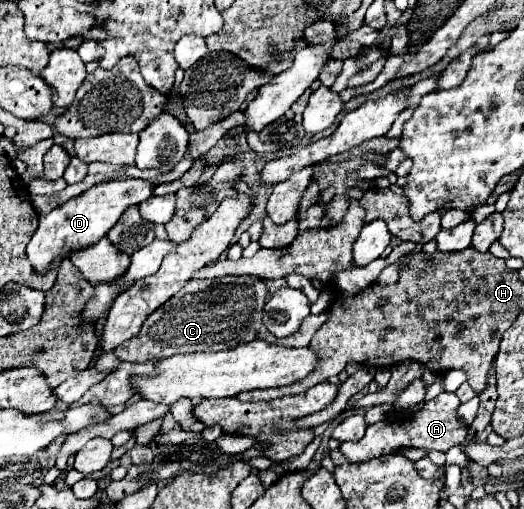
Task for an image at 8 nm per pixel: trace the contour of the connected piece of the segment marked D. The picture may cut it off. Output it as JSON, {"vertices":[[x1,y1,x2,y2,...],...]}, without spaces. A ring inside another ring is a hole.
{"vertices":[[116,180,116,182,102,182,94,188,86,190,82,196,68,200,66,204,54,208,50,214,40,216,40,226,36,234,32,236,26,254,28,260,38,274,46,274,50,266,60,258,68,258,70,252,84,250,102,236,118,222,118,218,128,210,130,206,138,206,146,198,152,196,154,186,146,180]]}

